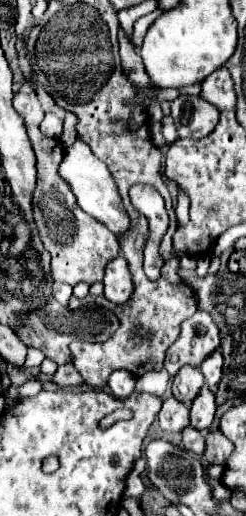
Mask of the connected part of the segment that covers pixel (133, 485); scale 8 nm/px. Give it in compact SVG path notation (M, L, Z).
M144 456L139 458L135 463L133 471L127 478L127 487L123 492L123 498L135 497L140 498L145 491L145 486L141 480L141 474L146 468L146 459Z

